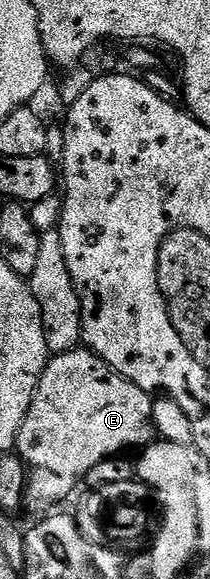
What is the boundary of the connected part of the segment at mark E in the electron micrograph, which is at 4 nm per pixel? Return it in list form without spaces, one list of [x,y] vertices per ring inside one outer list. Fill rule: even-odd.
[[[86,347],[54,354],[41,375],[41,383],[33,395],[33,403],[25,415],[25,423],[21,423],[17,442],[17,455],[27,467],[26,508],[51,511],[62,506],[59,504],[78,487],[79,481],[81,485],[87,473],[97,467],[97,463],[101,463],[106,457],[122,454],[127,451],[123,449],[130,445],[146,447],[156,437],[152,394],[146,393],[117,370],[108,367],[96,353]]]

